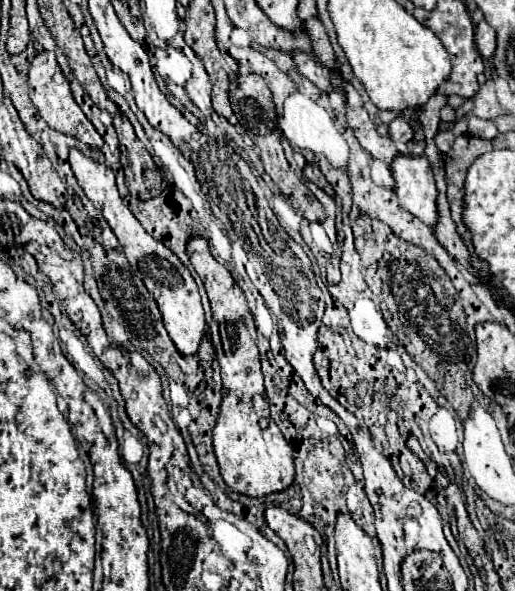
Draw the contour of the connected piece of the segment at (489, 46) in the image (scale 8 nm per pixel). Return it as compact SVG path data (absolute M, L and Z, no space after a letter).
M483 20L475 26L475 44L477 44L477 50L479 54L489 60L493 54L495 54L495 48L497 48L497 36L495 36L495 30Z

